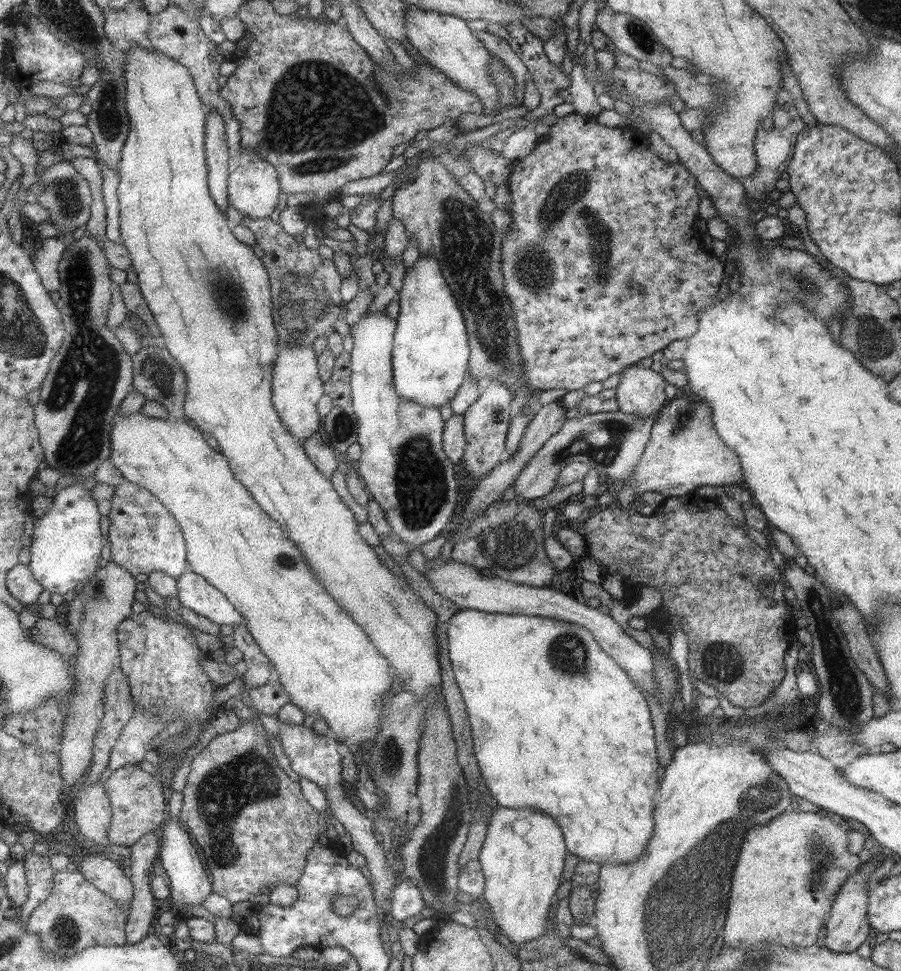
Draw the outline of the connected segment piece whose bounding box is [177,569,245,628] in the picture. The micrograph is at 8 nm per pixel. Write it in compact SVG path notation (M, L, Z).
M189 569L179 580L179 600L195 613L205 616L217 625L244 625L245 619L225 594L221 594L203 576Z

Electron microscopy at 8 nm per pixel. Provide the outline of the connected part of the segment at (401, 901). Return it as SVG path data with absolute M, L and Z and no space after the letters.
M409 880L396 884L390 898L391 917L399 922L403 922L403 920L419 914L421 908L424 907L419 889L413 886Z

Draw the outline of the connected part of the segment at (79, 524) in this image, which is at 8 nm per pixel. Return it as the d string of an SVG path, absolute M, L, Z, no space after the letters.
M78 483L61 490L53 500L47 514L35 519L29 566L44 590L64 595L97 574L103 550L101 511L90 491Z

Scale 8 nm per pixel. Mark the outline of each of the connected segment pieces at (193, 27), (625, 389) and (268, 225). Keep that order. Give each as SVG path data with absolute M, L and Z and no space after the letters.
M172 5L167 10L159 14L152 15L152 28L149 29L149 40L153 42L153 46L161 53L165 53L167 57L181 63L181 65L189 69L189 73L193 76L198 94L203 101L208 112L210 110L219 111L226 122L226 133L228 134L228 143L230 146L230 156L241 153L241 123L235 117L233 107L225 99L221 98L221 87L217 82L219 80L219 68L221 64L230 60L223 56L223 50L219 44L211 42L205 32L201 30L201 26L196 20L190 20L184 10L178 6Z
M632 364L621 372L619 384L614 388L618 410L647 418L658 412L665 402L665 380L659 372Z
M245 216L243 223L254 234L257 246L263 252L260 259L271 287L272 320L277 343L282 346L311 346L317 336L327 337L334 331L333 324L339 319L341 304L339 286L342 278L332 259L321 259L315 252L309 252L269 217Z

